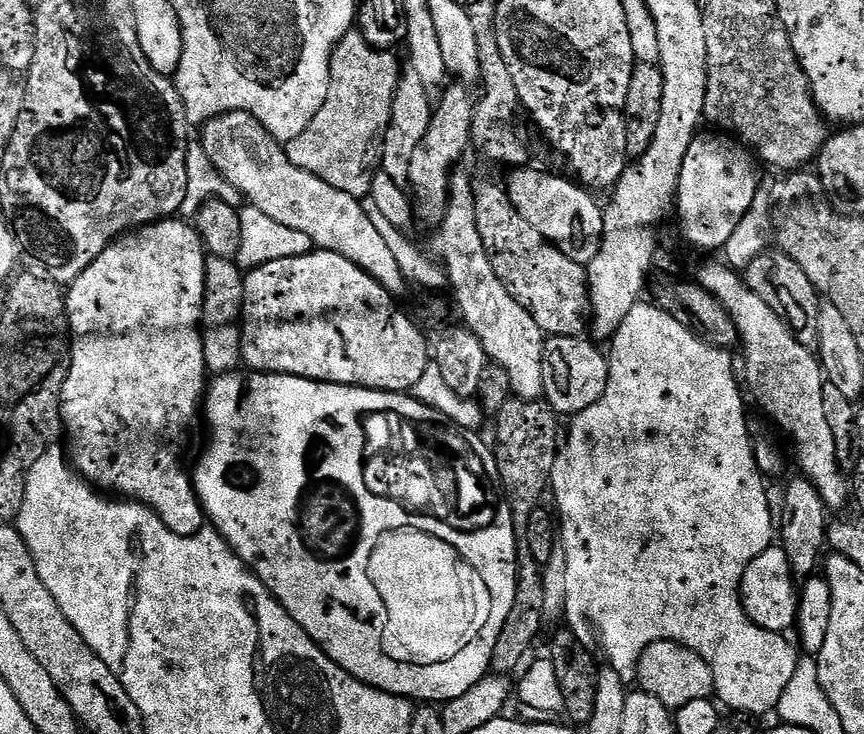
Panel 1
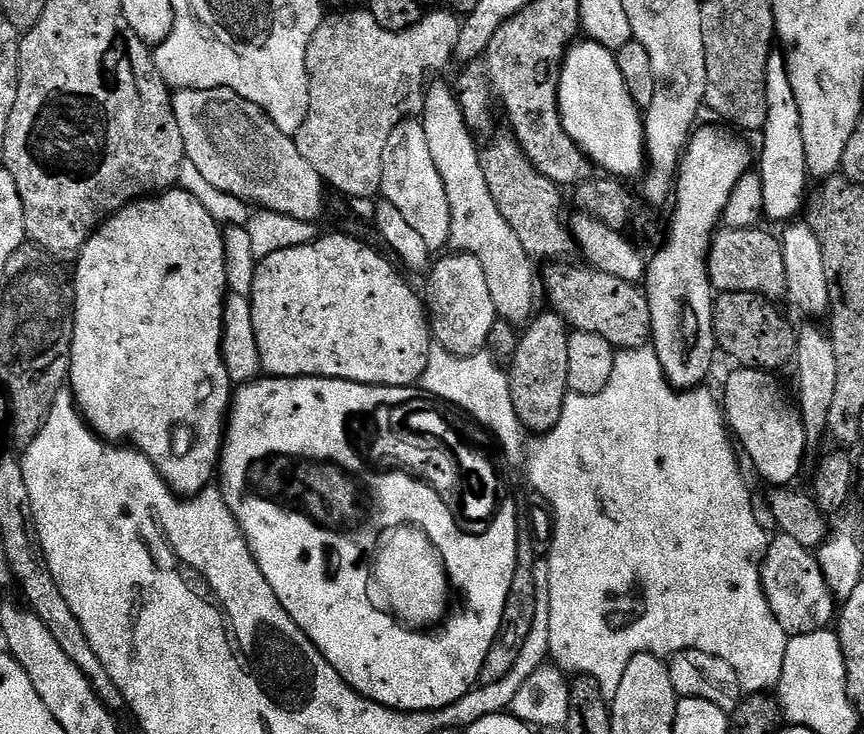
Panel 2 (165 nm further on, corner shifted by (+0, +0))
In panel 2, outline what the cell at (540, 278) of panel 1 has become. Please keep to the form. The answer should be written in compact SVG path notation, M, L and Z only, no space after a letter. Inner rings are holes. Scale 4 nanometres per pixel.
M552 262L542 272L542 292L548 295L551 311L567 322L569 329L596 332L617 350L643 348L651 341L650 302L643 287L622 282L614 274L602 274L583 263Z

